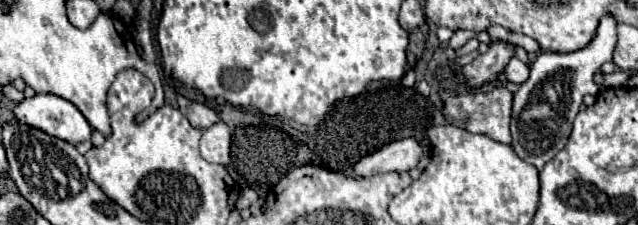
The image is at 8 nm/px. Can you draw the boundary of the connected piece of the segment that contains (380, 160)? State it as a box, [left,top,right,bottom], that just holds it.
[354,138,426,176]

